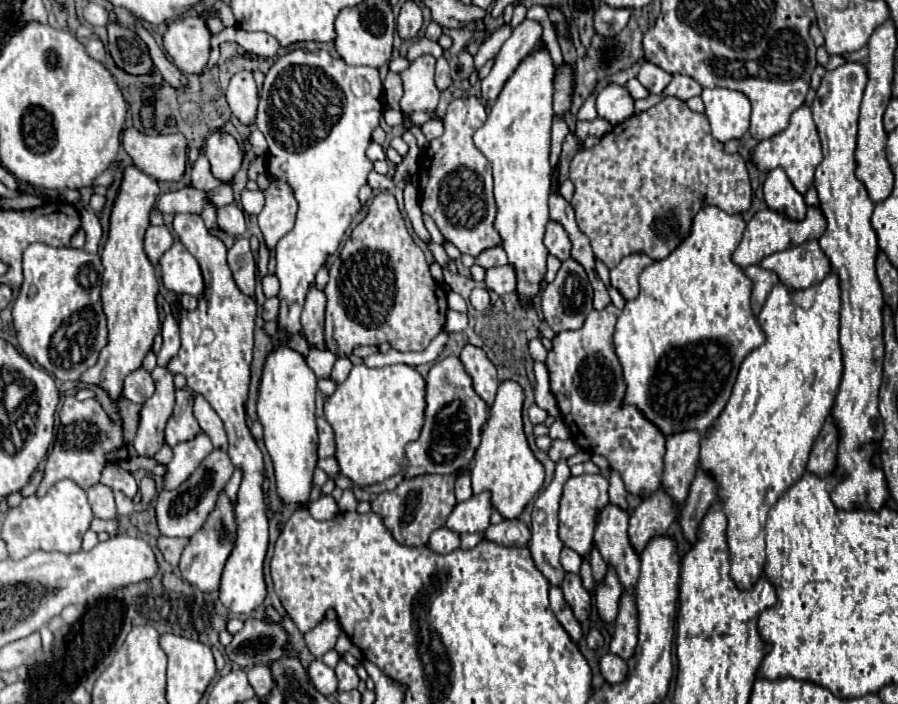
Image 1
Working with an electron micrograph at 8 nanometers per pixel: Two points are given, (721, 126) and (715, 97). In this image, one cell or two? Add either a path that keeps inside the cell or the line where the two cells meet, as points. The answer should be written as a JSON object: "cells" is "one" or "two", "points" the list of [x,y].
{"cells":"one","points":[[717,112]]}

